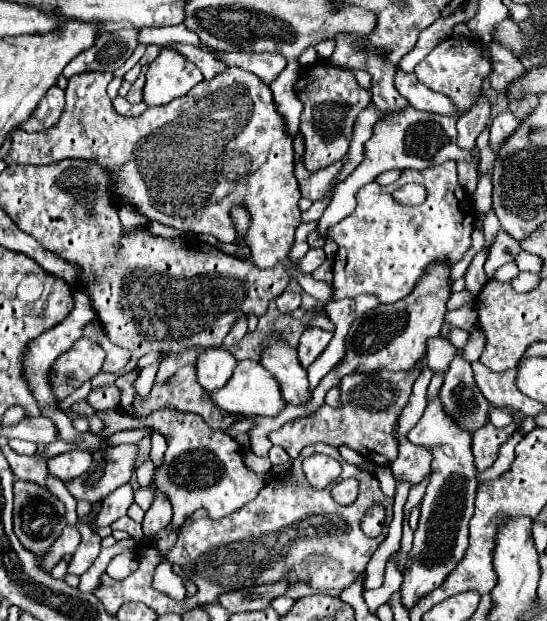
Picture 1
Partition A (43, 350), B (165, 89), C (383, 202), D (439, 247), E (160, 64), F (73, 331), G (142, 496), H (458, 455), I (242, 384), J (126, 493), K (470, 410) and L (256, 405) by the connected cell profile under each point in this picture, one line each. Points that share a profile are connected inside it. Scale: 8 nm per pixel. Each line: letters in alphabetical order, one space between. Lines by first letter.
A F
B E
C D
G
H
I L
J
K

